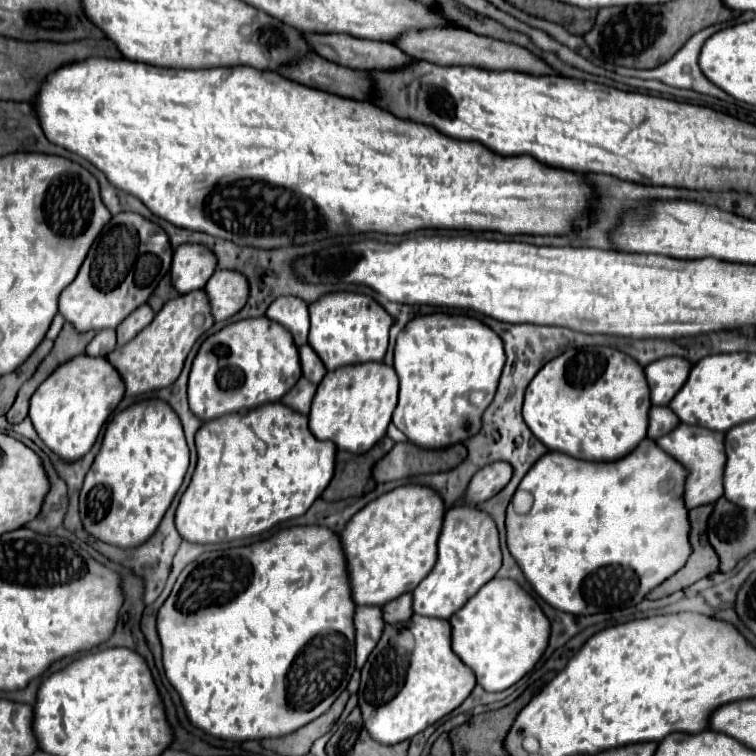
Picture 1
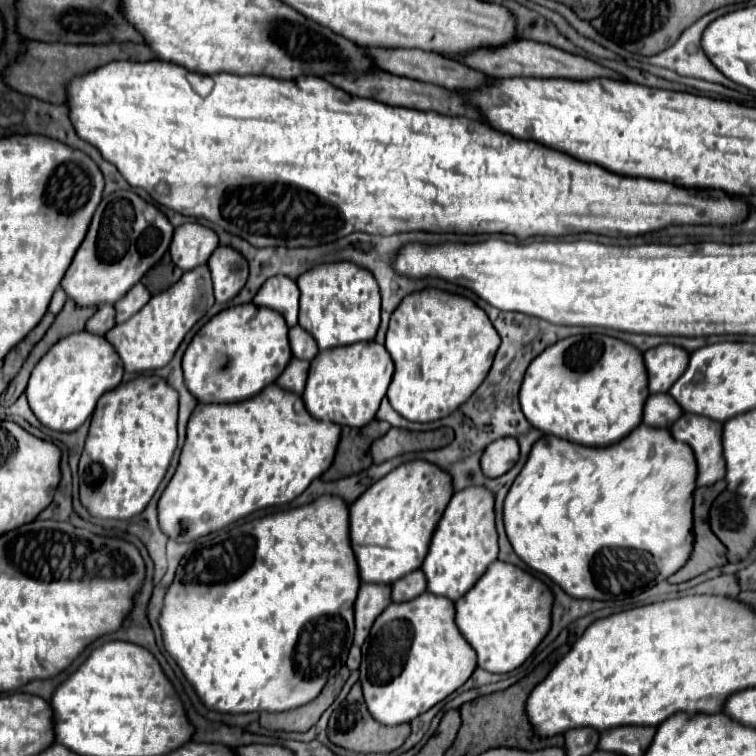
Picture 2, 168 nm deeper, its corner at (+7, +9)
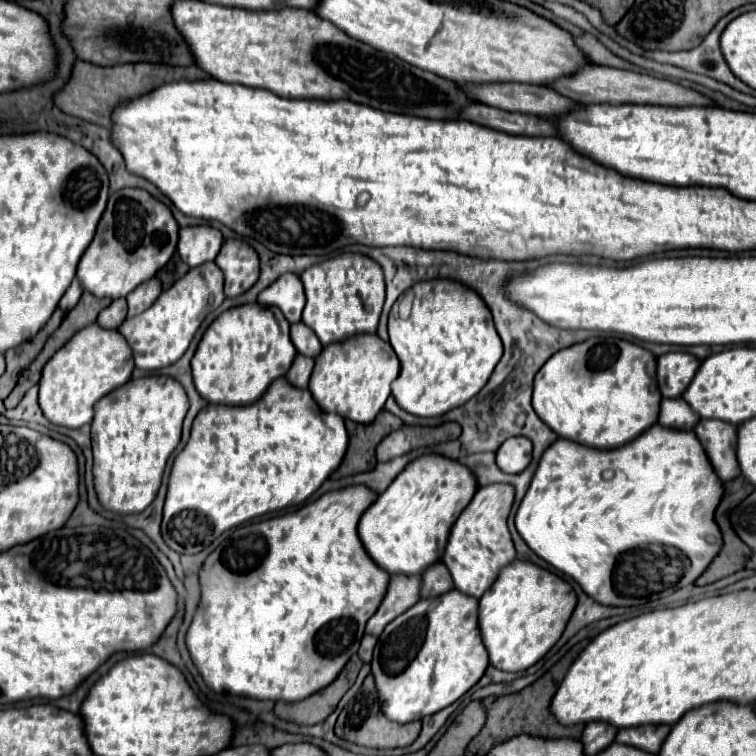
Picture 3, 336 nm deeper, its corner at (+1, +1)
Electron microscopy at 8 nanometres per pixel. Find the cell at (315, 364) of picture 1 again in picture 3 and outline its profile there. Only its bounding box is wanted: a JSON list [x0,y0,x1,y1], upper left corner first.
[291,322,323,358]

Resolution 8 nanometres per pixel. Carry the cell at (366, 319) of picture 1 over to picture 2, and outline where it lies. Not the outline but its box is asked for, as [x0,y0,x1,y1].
[297,262,381,350]

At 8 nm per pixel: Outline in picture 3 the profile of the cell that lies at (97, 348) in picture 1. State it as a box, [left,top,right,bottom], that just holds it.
[97,298,127,328]

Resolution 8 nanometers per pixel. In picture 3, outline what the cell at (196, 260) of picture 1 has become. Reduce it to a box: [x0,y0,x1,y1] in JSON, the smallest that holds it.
[177,226,223,268]

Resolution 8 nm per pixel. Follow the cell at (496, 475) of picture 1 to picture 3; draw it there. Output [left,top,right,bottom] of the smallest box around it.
[497,436,533,474]

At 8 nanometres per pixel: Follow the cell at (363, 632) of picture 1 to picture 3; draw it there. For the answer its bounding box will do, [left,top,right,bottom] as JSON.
[367,574,421,636]

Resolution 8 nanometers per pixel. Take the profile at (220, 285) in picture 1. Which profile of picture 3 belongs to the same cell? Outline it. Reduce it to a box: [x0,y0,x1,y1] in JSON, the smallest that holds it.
[215,240,259,296]

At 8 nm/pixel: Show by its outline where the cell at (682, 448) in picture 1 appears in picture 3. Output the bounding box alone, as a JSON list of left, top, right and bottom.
[695,420,741,480]

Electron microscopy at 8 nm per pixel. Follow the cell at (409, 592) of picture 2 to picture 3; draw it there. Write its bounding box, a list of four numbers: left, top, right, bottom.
[421,560,453,598]

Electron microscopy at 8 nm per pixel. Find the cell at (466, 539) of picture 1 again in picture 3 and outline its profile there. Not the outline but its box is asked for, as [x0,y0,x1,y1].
[443,484,517,598]

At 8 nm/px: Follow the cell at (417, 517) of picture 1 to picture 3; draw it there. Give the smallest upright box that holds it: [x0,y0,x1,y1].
[359,454,477,574]

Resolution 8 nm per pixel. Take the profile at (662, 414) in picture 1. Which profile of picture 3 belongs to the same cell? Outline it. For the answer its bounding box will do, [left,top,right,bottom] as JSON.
[659,398,699,430]

